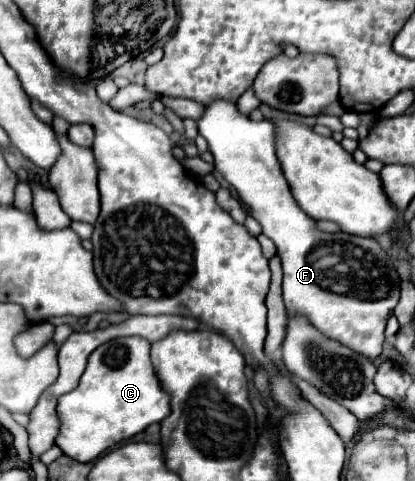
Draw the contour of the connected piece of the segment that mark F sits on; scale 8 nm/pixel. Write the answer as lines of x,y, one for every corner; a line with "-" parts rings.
215,100
197,120
199,134
207,140
209,150
215,158
215,168
223,174
223,178
237,190
237,194
249,206
253,218
261,224
263,234
271,238
277,246
277,256
281,264
285,264
285,308
289,316
305,316
319,332
327,334
327,338
337,340
339,344
359,352
361,356
369,356
375,360
383,352
385,340
385,322
391,316
393,308
399,302
399,274
393,260
383,252
375,238
359,238
347,232
319,232
315,228
315,220
311,220
291,196
289,184
281,172
281,164
275,156
275,126
269,120
253,122
251,118
237,112
237,106
227,100

